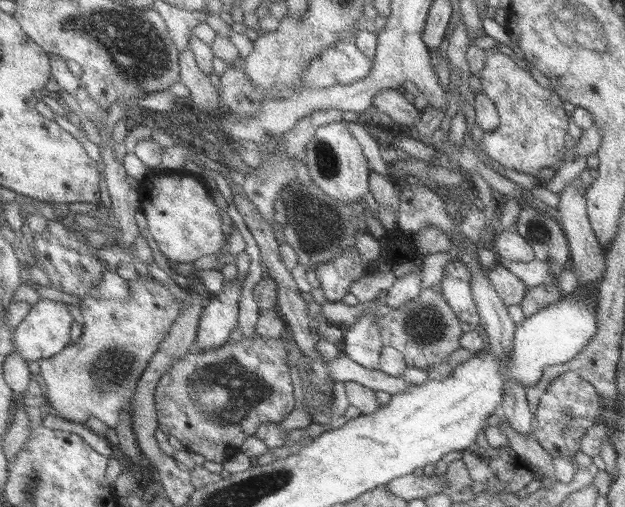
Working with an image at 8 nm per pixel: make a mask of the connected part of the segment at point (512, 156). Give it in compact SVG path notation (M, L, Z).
M495 47L484 51L485 65L478 77L482 91L493 101L498 112L499 125L495 131L483 133L480 148L501 166L535 178L545 168L553 168L561 162L566 150L569 113L563 109L563 101L555 91L537 83L531 73L519 67L501 49Z

